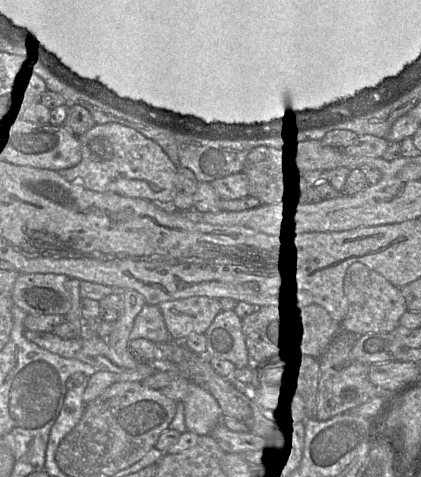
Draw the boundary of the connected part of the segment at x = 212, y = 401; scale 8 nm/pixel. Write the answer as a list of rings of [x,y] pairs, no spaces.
[[[189,384],[184,400],[179,402],[184,404],[184,422],[187,431],[205,436],[219,424],[222,411],[216,399],[196,384]]]

